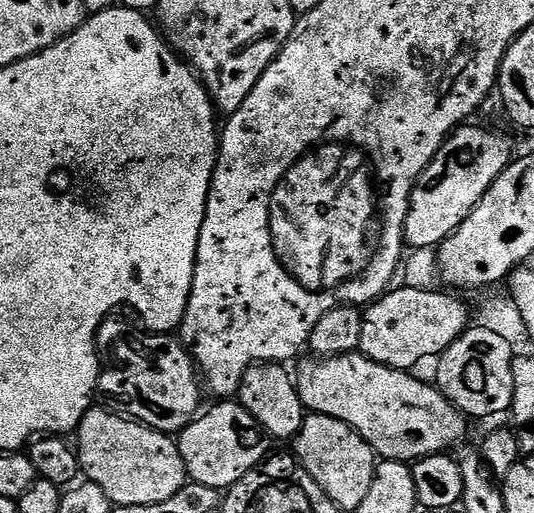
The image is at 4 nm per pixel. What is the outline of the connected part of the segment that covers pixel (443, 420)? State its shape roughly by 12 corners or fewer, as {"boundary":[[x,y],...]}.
{"boundary":[[359,351],[301,360],[305,410],[415,463],[469,422],[435,384]]}

